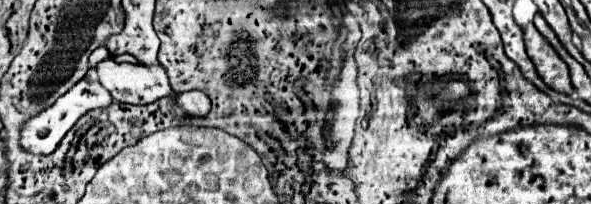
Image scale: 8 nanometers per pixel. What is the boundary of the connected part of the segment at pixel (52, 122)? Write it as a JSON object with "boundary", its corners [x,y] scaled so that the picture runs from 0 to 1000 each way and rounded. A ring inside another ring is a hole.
{"boundary":[[[152,333],[149,363],[122,431],[115,441],[115,461],[102,471],[95,510],[88,510],[85,529],[71,539],[64,569],[51,578],[41,618],[37,618],[37,725],[54,745],[54,755],[85,755],[95,735],[95,716],[102,706],[102,686],[108,676],[108,657],[129,608],[129,588],[159,539],[159,529],[176,529],[176,520],[186,520],[190,510],[190,461],[183,441],[173,431],[169,392],[166,392],[166,363],[162,363],[162,333]]]}

